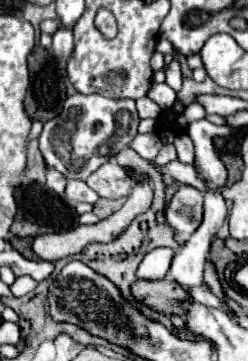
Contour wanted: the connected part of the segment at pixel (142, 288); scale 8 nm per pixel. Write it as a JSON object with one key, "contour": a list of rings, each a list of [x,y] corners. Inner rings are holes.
{"contour":[[[136,281],[132,285],[132,293],[136,299],[144,301],[146,305],[154,307],[156,311],[164,311],[168,315],[176,313],[180,317],[184,317],[184,303],[192,301],[190,293],[176,285],[174,281]]]}

